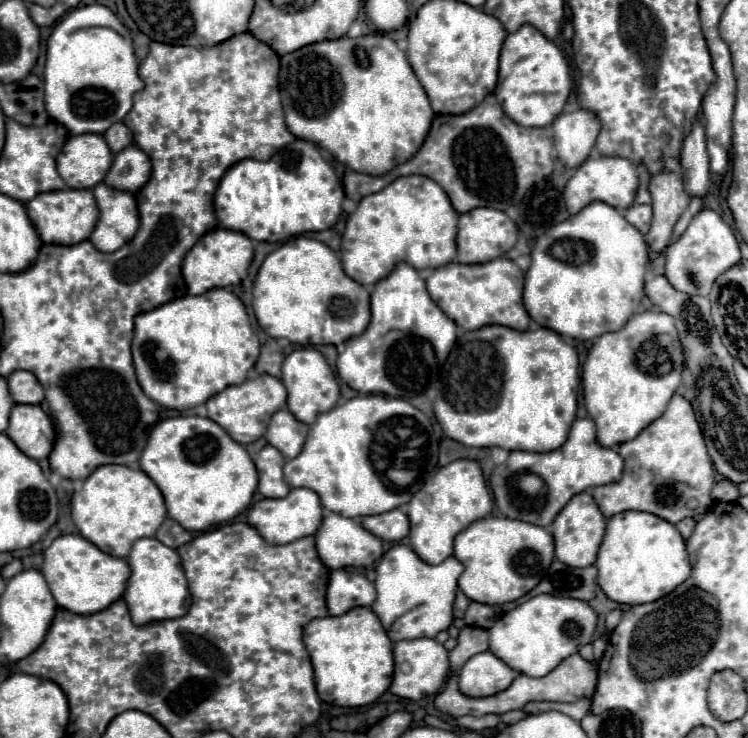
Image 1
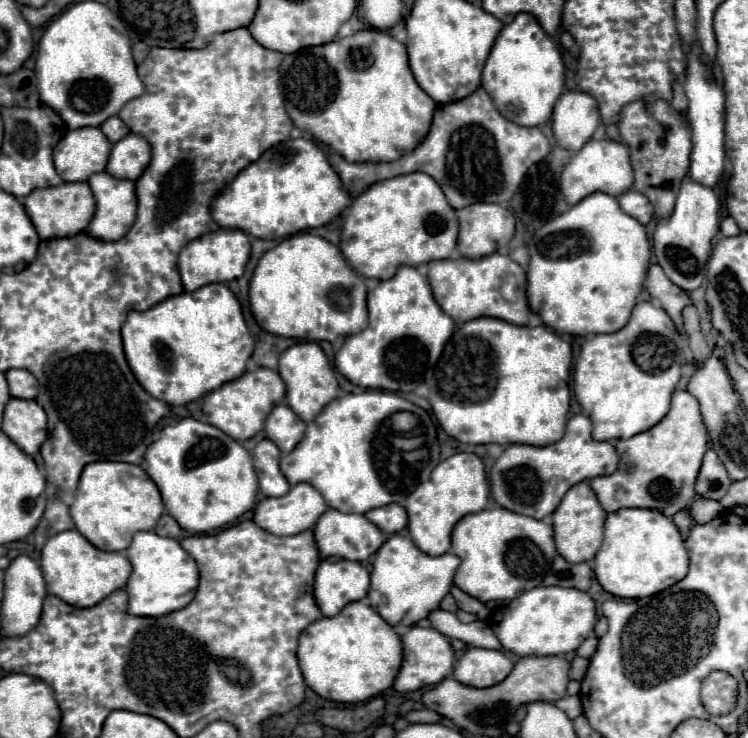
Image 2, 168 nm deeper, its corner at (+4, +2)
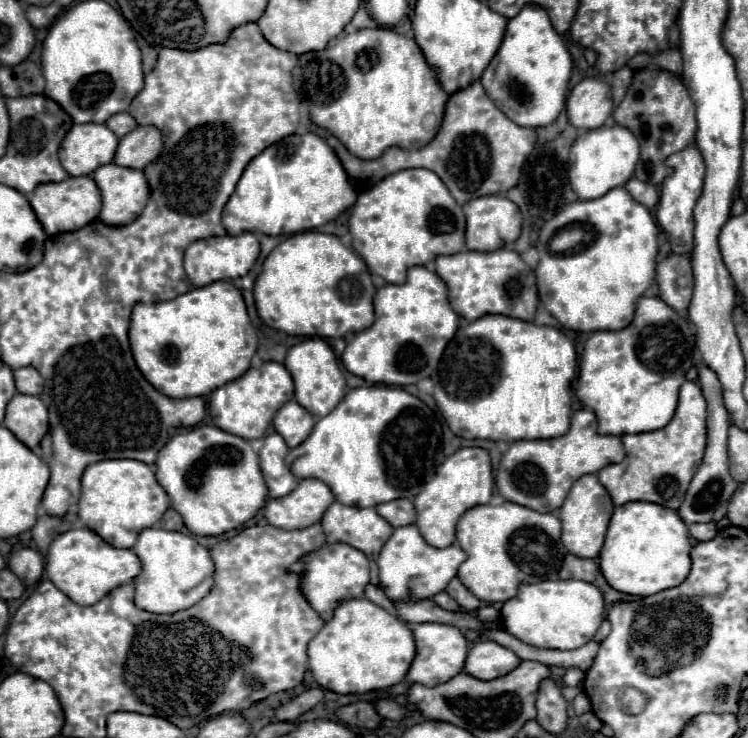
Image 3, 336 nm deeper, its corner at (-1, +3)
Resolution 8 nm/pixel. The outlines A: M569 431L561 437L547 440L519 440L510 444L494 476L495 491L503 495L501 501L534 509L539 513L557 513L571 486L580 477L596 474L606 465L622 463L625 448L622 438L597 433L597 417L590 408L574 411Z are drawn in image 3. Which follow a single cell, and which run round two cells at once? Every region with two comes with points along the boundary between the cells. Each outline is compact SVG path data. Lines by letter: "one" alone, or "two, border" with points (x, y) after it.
A: one

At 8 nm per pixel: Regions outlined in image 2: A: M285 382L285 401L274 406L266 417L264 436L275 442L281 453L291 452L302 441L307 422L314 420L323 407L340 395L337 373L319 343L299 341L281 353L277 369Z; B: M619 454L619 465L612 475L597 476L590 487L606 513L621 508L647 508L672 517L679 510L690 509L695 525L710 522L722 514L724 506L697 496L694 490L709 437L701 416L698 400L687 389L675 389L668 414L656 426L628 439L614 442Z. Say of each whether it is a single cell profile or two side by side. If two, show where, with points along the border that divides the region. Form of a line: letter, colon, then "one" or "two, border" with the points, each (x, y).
A: two, border (284, 401), (295, 413), (306, 423)
B: one

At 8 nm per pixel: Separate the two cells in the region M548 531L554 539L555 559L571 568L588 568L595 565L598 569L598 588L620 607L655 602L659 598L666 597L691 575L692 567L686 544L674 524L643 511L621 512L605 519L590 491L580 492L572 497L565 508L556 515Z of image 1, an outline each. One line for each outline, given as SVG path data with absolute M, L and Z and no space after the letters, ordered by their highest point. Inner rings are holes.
M590 491L576 494L548 527L548 531L554 539L555 559L571 568L588 568L588 566L595 565L606 526L607 519L600 512Z
M626 511L607 519L595 562L597 585L620 607L655 602L666 597L691 575L686 544L675 525L643 511Z

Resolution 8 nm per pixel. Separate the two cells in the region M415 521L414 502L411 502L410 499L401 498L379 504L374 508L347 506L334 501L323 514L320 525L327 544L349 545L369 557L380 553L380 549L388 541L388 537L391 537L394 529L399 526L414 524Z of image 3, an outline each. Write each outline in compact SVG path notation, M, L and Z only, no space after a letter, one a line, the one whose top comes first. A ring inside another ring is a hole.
M395 499L394 501L379 504L374 509L394 529L399 526L414 524L416 521L414 502L411 502L410 499Z
M334 501L331 506L328 506L320 525L327 544L349 545L368 557L380 553L380 549L382 549L385 542L388 541L388 537L391 537L394 531L394 527L388 525L387 521L377 514L376 509L347 506L338 503L338 501Z

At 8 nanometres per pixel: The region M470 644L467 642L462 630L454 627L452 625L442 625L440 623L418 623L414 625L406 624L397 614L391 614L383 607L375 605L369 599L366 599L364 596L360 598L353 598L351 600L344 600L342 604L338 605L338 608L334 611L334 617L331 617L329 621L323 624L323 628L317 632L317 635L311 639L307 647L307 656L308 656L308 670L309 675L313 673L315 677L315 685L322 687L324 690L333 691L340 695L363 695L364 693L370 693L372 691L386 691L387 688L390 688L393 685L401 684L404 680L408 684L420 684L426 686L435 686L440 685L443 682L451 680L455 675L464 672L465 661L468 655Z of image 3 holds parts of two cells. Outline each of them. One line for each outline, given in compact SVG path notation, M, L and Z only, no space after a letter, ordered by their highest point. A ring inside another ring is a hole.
M363 596L338 605L334 617L308 643L306 653L315 685L340 695L361 696L401 684L416 655L416 646L412 625Z
M418 623L412 625L416 655L405 676L406 683L426 686L440 685L464 672L465 661L470 647L462 630L440 623Z

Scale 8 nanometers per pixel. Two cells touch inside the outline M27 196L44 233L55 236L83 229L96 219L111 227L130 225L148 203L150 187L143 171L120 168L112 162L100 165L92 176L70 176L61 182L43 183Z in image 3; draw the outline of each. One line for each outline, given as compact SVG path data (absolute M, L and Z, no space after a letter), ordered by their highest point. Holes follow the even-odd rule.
M115 162L100 165L92 173L92 179L98 186L102 197L102 208L97 220L111 227L130 225L143 212L150 198L150 187L144 172L137 169L120 168Z
M89 175L70 176L61 182L43 183L27 196L31 208L33 208L37 220L43 226L44 233L47 236L83 229L98 218L102 208L101 192L95 180Z

